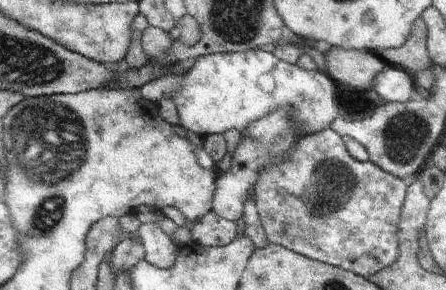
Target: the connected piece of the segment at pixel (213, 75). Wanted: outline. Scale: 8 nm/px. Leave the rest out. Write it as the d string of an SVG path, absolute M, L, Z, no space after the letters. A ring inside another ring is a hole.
M264 48L212 53L195 60L172 99L182 127L203 138L232 129L241 134L248 133L248 127L254 121L276 109L290 111L296 133L304 136L331 129L334 119L339 117L336 83L320 70L308 71L296 64L284 63Z

